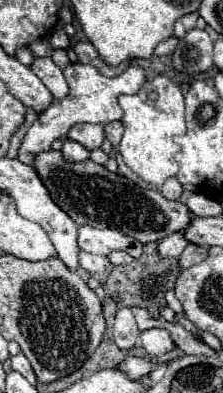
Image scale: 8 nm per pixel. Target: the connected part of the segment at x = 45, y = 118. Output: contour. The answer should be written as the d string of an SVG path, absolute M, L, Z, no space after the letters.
M70 63L68 67L64 67L64 77L70 85L70 95L62 101L52 101L50 107L46 107L38 119L32 123L32 127L28 129L22 147L20 147L20 161L32 161L34 153L40 151L48 151L50 145L60 139L66 137L68 131L76 125L76 123L110 123L110 121L118 121L122 119L122 109L116 101L118 95L122 93L136 93L140 89L140 85L146 81L144 71L138 65L130 65L122 75L118 77L106 77L102 75L94 65L84 65L84 63Z

